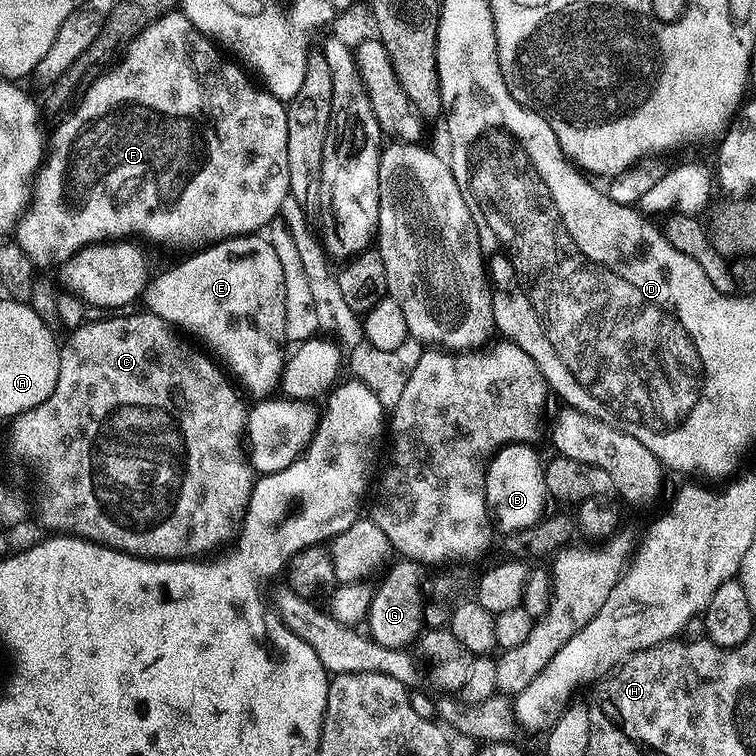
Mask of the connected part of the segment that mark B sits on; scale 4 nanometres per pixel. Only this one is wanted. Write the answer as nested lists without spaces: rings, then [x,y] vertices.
[[[531,443],[505,444],[488,461],[486,470],[486,502],[491,519],[501,533],[526,530],[545,515],[544,500],[549,499],[544,485],[544,464]]]

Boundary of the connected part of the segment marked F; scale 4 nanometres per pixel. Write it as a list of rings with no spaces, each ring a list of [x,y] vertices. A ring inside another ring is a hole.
[[[170,11],[148,26],[126,49],[122,61],[111,70],[97,76],[83,89],[83,92],[84,97],[81,98],[80,105],[56,128],[54,148],[49,149],[48,159],[37,175],[31,210],[26,212],[22,218],[19,233],[21,236],[18,236],[18,243],[20,249],[28,255],[30,262],[36,265],[37,269],[59,269],[71,256],[78,254],[78,250],[105,240],[146,236],[150,240],[160,242],[190,244],[194,240],[200,244],[229,240],[231,236],[256,234],[267,229],[271,220],[279,214],[281,204],[290,200],[288,191],[290,170],[286,162],[286,114],[288,109],[285,101],[271,96],[263,87],[253,83],[249,73],[239,63],[229,59],[213,41],[202,35],[184,16],[183,11]]]

